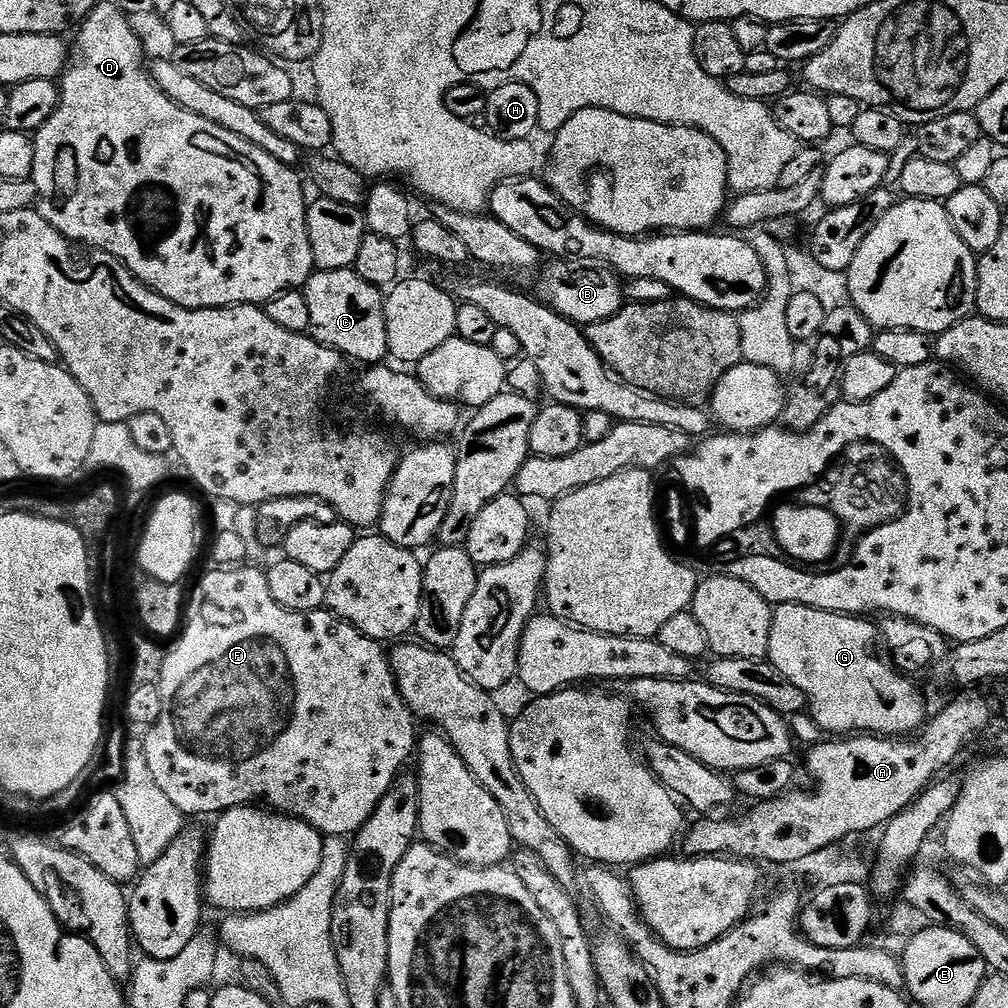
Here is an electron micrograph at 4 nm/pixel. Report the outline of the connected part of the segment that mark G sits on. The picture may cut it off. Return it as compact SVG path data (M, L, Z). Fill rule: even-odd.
M804 604L775 607L769 661L802 690L816 724L828 734L875 734L904 738L924 727L926 702L917 686L878 654L879 627L866 618L820 611Z

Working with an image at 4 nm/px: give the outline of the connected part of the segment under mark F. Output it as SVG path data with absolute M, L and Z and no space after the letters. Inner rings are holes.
M216 566L213 572L208 572L196 584L196 589L190 592L190 599L186 604L186 623L183 625L182 631L171 641L172 649L169 647L164 654L162 662L161 676L158 681L162 698L162 714L158 718L156 724L147 729L143 741L146 750L146 766L150 766L150 774L154 774L154 782L158 782L158 787L166 794L166 798L170 798L170 802L174 802L174 806L178 806L178 810L182 810L185 818L192 816L208 816L225 812L227 808L242 808L245 806L267 806L269 809L284 813L285 816L296 816L300 820L305 820L310 826L317 828L321 834L327 836L351 837L360 831L361 826L369 820L374 814L374 810L378 806L378 802L382 802L382 798L387 792L393 791L396 775L404 768L404 763L408 759L413 759L414 753L418 748L418 731L416 732L417 717L412 715L408 709L408 703L402 698L400 688L396 684L396 675L392 673L392 662L389 653L386 651L385 645L379 640L371 640L368 636L364 636L354 627L340 619L339 616L332 615L331 611L321 610L318 612L295 612L294 610L286 610L274 602L274 594L270 594L270 582L268 581L267 571L261 568L246 568L247 566Z

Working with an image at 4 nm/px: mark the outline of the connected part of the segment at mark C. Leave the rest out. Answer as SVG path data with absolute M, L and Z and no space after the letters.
M352 268L330 270L329 272L316 270L303 284L302 291L306 298L306 306L310 306L308 332L313 340L317 340L319 344L324 344L328 348L333 348L349 361L365 360L365 365L368 366L379 365L383 361L380 359L389 355L388 339L386 338L386 314L384 313L386 296L377 285L363 280Z

